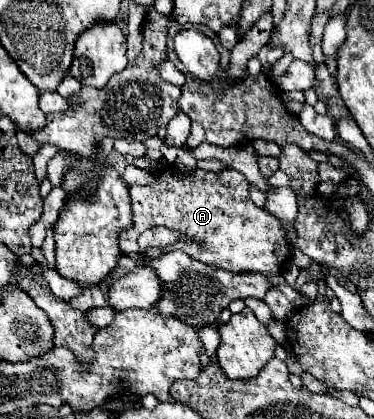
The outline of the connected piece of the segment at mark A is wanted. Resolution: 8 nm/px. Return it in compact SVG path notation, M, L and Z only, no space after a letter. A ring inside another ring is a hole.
M173 165L157 171L155 181L149 185L133 185L129 189L133 201L133 225L119 233L119 249L125 255L141 254L137 239L143 231L153 227L175 229L181 239L163 250L147 248L144 253L157 257L181 250L187 255L233 273L279 273L291 255L291 247L279 221L267 211L253 205L249 197L249 181L235 169L223 169L217 173L195 169L183 173Z

